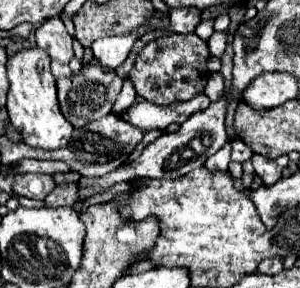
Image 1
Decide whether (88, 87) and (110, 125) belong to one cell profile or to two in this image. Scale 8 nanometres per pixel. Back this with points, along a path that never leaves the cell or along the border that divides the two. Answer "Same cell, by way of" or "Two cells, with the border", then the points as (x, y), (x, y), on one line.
Two cells, with the border (75, 128), (85, 127), (88, 123), (97, 121), (98, 119), (101, 119), (102, 117), (111, 114)

